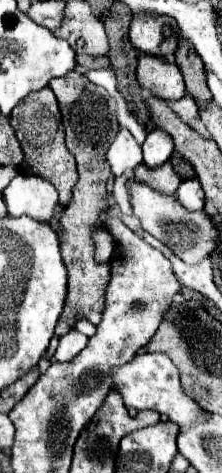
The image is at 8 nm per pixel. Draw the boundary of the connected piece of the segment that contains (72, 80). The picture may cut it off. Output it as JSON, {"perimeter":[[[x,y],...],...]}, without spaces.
{"perimeter":[[[71,70],[67,76],[51,80],[49,86],[57,96],[61,116],[63,116],[63,126],[67,132],[67,148],[73,152],[77,160],[77,170],[79,170],[79,182],[73,188],[73,200],[63,208],[63,214],[59,220],[61,254],[69,272],[67,300],[55,328],[55,336],[61,338],[69,330],[73,330],[77,320],[87,318],[91,310],[99,310],[99,312],[103,310],[103,292],[107,288],[111,268],[109,264],[95,262],[91,232],[95,222],[99,222],[101,212],[107,210],[105,184],[109,180],[111,170],[105,154],[109,148],[109,132],[113,140],[113,136],[117,136],[119,132],[119,126],[117,126],[117,104],[113,102],[113,96],[105,88],[89,82],[83,72]]]}

